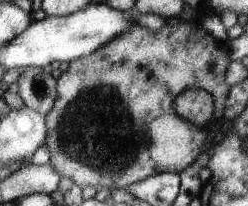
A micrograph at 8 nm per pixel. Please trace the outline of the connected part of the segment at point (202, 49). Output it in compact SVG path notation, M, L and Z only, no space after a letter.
M178 23L178 25L164 25L162 29L158 31L151 31L145 27L135 26L122 33L120 37L112 39L110 43L104 45L101 49L96 49L90 55L85 57L80 57L79 59L74 59L69 63L68 69L62 72L62 75L56 81L56 94L54 99L54 106L48 113L46 113L45 120L48 122L48 138L45 144L50 150L50 164L53 169L58 171L61 177L66 177L75 181L79 187L95 187L95 185L104 184L106 188L118 187L128 187L128 185L133 185L147 179L148 177L160 174L160 173L178 173L180 174L183 170L186 170L194 161L196 157L206 150L211 138L211 130L204 131L203 129L198 129L194 127L189 120L182 119L181 116L177 115L176 109L173 105L176 103L178 97L184 94L187 90L192 88L202 89L208 91L209 95L213 97L213 102L215 103L216 114L221 116L224 112L225 103L228 101L229 96L229 83L226 80L225 75L228 73L227 68L230 64L230 57L228 57L228 51L224 47L224 42L216 41L208 31L206 31L198 23Z

